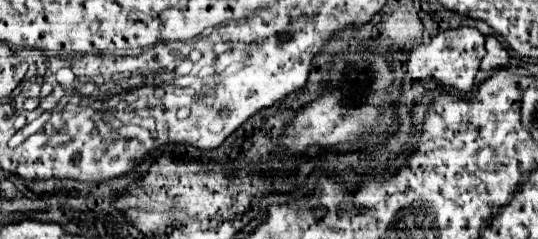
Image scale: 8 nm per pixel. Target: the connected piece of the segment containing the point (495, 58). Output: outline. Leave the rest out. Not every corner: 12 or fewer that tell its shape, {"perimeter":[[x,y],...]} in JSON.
{"perimeter":[[486,36],[482,70],[506,66],[510,54],[496,40]]}

